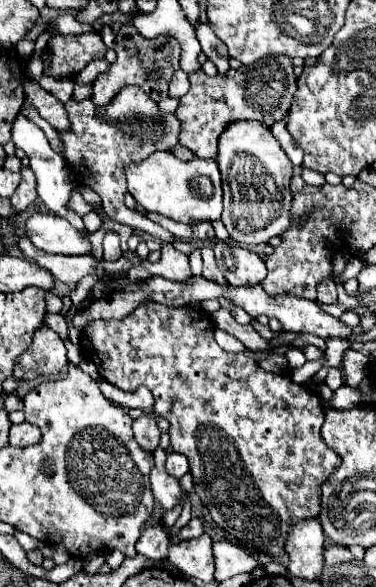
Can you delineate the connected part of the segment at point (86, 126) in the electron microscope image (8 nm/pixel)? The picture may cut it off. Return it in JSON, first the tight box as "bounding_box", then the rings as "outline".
{"bounding_box":[57,86,179,243],"outline":[[[125,86],[107,106],[95,106],[91,98],[77,102],[71,96],[69,102],[65,102],[65,110],[69,114],[69,128],[57,130],[57,134],[63,146],[61,156],[69,164],[75,182],[101,196],[103,210],[111,220],[127,224],[133,230],[143,230],[167,243],[177,241],[175,235],[151,222],[145,214],[127,208],[125,194],[128,190],[123,170],[135,160],[145,160],[155,150],[171,150],[179,146],[179,118],[173,112],[161,112],[157,102],[137,86]]]}

